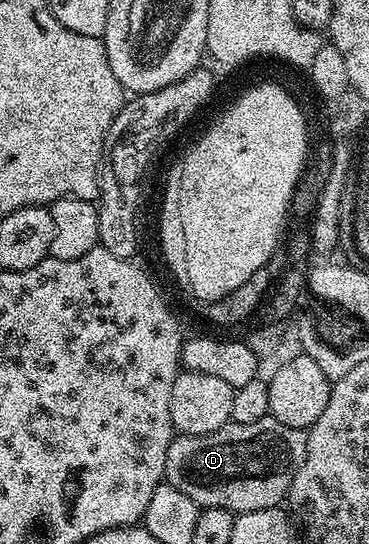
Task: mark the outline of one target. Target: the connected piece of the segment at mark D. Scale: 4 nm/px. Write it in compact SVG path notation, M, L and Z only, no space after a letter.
M274 417L254 424L227 422L209 434L173 437L166 452L164 481L184 492L197 506L226 508L237 516L277 508L287 499L288 489L306 456L308 430L290 428Z

